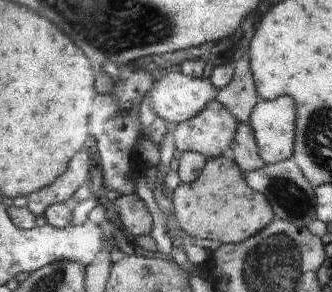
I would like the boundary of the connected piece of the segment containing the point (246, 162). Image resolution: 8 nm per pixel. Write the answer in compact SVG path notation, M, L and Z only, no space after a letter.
M248 122L238 124L230 148L235 155L234 161L244 173L256 171L265 164L259 156L254 130Z

